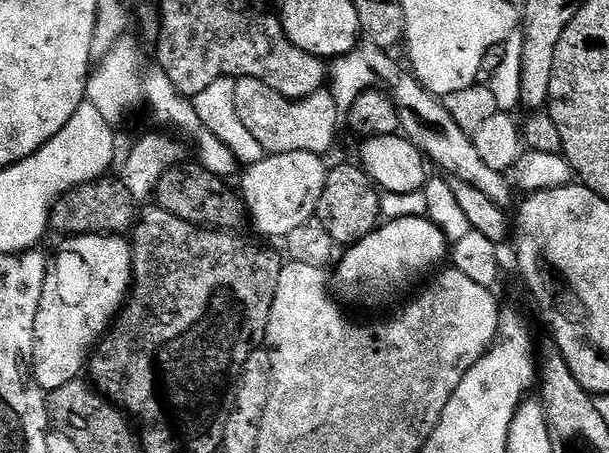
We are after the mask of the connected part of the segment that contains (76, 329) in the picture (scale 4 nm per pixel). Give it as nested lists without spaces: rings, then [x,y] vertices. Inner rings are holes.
[[[87,235],[84,237],[71,236],[70,241],[66,245],[66,249],[62,249],[58,253],[58,258],[53,258],[52,264],[46,271],[46,282],[44,283],[44,291],[42,298],[38,304],[36,311],[36,323],[34,324],[34,359],[32,362],[32,376],[43,391],[59,389],[64,387],[70,381],[77,381],[83,376],[84,370],[88,365],[88,358],[91,356],[92,350],[101,342],[104,334],[109,330],[112,322],[117,318],[120,310],[123,308],[124,302],[127,300],[128,294],[132,288],[132,270],[134,267],[134,255],[132,245],[125,236],[122,235]]]

